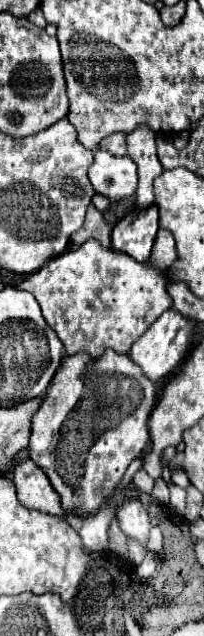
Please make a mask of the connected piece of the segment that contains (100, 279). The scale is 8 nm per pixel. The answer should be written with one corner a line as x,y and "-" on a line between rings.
89,239
77,249
69,249
49,259
39,271
31,273
19,285
19,289
35,295
47,325
63,341
67,355
85,351
95,359
99,359
105,349
129,353
131,345
139,339
139,335
143,335
151,327
151,323
173,303
167,293
167,277
161,269
155,269
149,263
139,263
127,253
115,253
115,249
105,249
97,239

